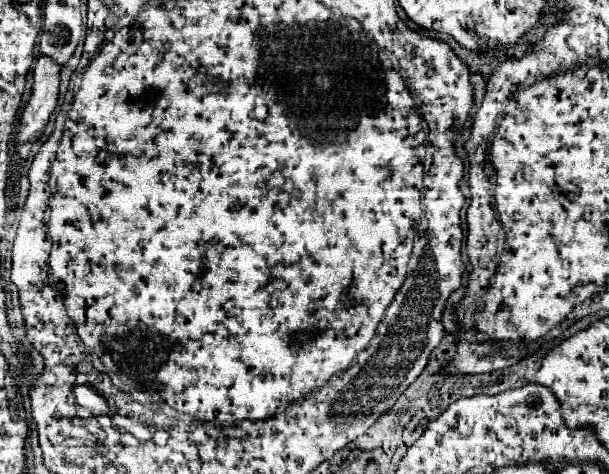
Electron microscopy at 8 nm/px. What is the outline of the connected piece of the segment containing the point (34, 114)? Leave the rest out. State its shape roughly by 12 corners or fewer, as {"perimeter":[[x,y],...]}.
{"perimeter":[[34,64],[32,96],[22,112],[18,142],[38,140],[58,104],[60,64]]}

